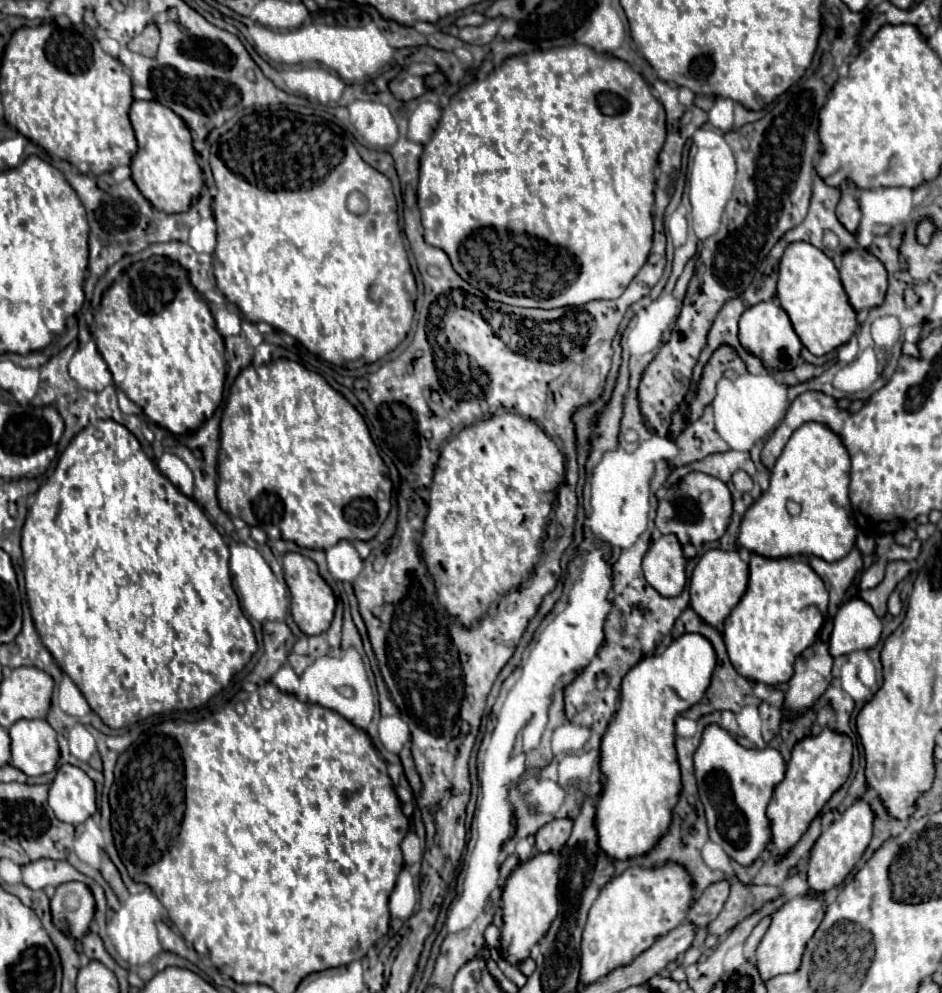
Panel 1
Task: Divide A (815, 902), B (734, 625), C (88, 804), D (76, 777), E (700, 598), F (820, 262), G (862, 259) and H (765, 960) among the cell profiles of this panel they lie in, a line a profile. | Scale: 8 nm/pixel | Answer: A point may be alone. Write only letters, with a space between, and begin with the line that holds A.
A H
B
C D
E
F
G

